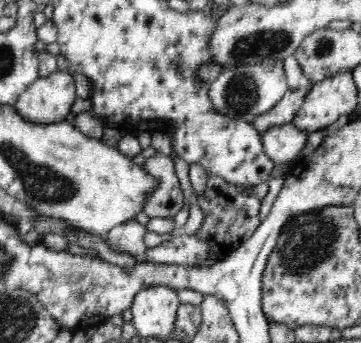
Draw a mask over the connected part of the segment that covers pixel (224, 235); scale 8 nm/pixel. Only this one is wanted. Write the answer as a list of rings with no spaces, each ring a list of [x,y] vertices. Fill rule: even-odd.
[[[207,177],[204,193],[197,197],[197,203],[204,215],[204,222],[195,233],[209,245],[209,258],[204,261],[204,268],[213,267],[236,251],[260,225],[261,201],[250,194],[251,185],[229,185],[222,177]]]

